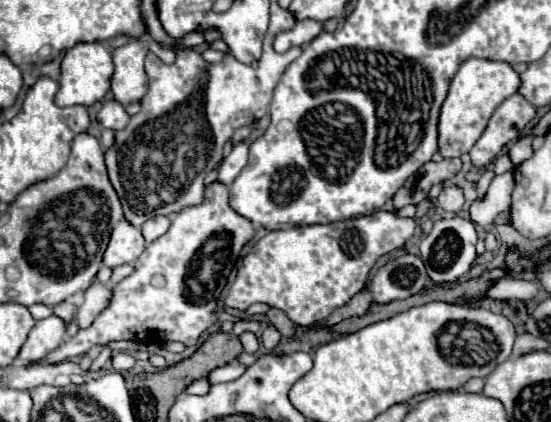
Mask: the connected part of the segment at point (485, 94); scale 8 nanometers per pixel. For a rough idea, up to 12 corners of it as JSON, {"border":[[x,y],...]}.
{"border":[[465,60],[439,114],[439,154],[473,148],[519,88],[505,62]]}

